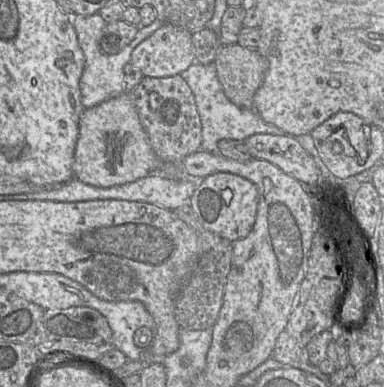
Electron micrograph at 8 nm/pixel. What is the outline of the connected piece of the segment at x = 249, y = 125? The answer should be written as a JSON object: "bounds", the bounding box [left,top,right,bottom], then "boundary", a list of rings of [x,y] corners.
{"bounds":[180,62,286,153],"boundary":[[[214,62],[207,65],[193,63],[180,75],[190,87],[200,115],[202,125],[201,150],[219,153],[218,142],[222,139],[244,141],[254,134],[286,135],[282,129],[266,123],[254,109],[240,108],[226,97],[218,79]]]}

